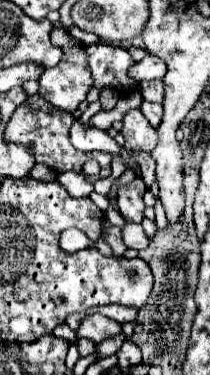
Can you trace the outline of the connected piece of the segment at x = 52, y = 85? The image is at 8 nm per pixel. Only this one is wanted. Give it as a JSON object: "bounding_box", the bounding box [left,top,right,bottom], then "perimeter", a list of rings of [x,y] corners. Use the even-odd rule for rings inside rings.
{"bounding_box":[39,27,91,111],"perimeter":[[[57,27],[51,31],[51,41],[55,47],[61,47],[63,51],[63,59],[59,61],[59,65],[47,68],[39,78],[39,94],[43,95],[53,107],[59,107],[61,111],[77,111],[79,103],[85,101],[89,89],[91,89],[91,69],[87,67],[87,53],[85,47],[81,43],[77,43],[65,29]]]}

